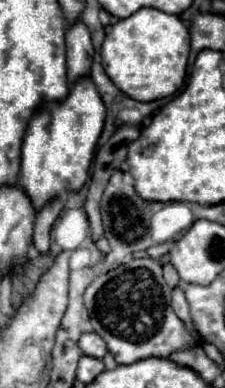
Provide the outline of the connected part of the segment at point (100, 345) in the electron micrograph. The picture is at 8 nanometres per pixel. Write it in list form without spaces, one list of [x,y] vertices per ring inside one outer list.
[[[94,331],[84,333],[84,335],[78,339],[78,345],[80,345],[80,349],[84,351],[84,355],[92,355],[92,357],[98,357],[98,359],[102,359],[102,357],[106,355],[106,351],[108,351],[104,339],[102,339],[98,333],[94,333]]]

